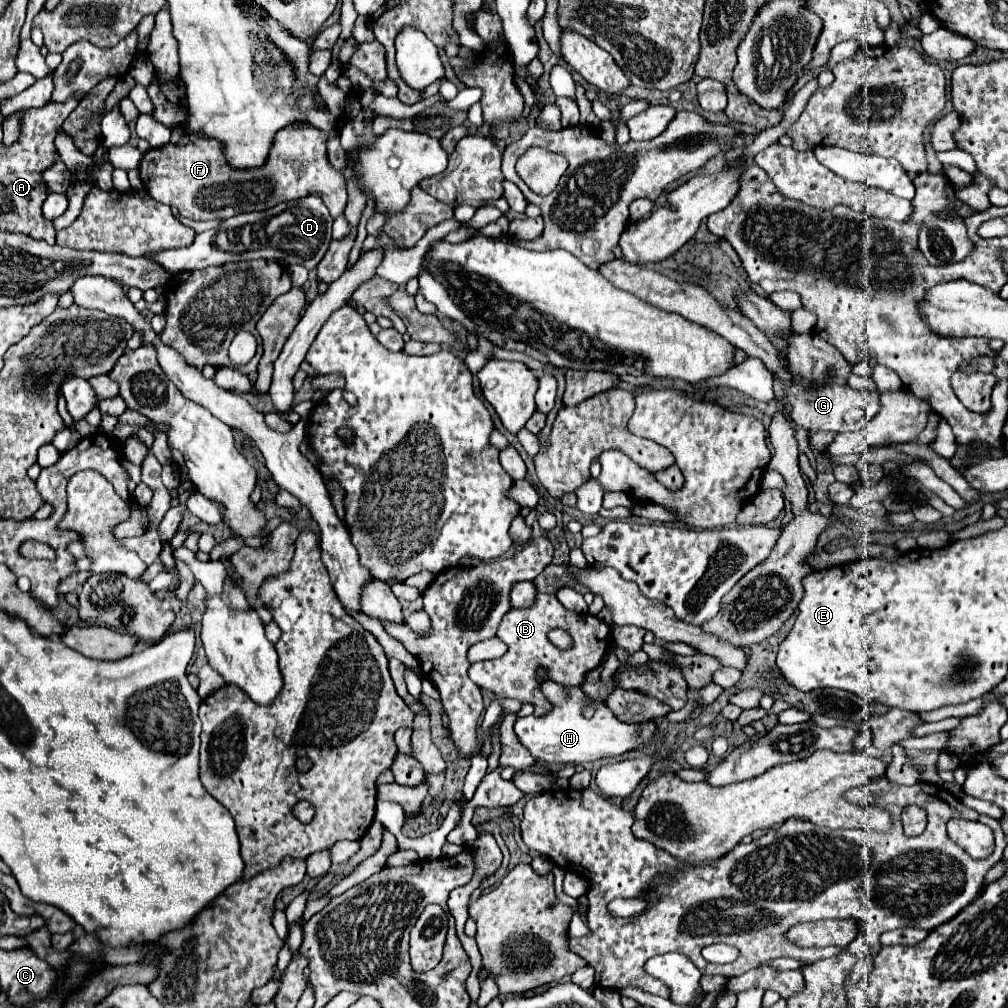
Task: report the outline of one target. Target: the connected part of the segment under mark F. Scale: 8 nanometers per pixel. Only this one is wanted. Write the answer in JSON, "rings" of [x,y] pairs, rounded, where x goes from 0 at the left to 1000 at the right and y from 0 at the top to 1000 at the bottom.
{"rings":[[[309,124],[283,126],[283,128],[275,130],[265,162],[257,168],[241,168],[241,170],[229,168],[221,160],[217,140],[197,138],[197,140],[191,140],[189,144],[166,142],[158,148],[148,148],[142,154],[142,158],[138,162],[138,176],[140,176],[146,191],[154,199],[176,207],[180,215],[186,215],[191,219],[209,219],[213,215],[227,217],[237,211],[263,209],[263,207],[269,207],[281,199],[291,199],[291,197],[299,197],[305,193],[316,193],[320,197],[320,201],[324,203],[324,207],[328,209],[328,215],[334,215],[340,211],[340,207],[344,203],[344,188],[342,188],[342,178],[340,178],[338,170],[330,168],[324,158],[324,138],[326,138],[326,134],[322,130],[309,126]]]}

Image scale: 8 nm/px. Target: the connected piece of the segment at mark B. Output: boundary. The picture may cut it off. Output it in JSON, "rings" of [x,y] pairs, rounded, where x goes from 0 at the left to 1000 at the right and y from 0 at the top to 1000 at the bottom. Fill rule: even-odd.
{"rings":[[[533,588],[531,596],[523,604],[507,604],[493,626],[493,632],[505,640],[505,646],[487,656],[475,656],[469,658],[465,664],[467,676],[471,676],[475,682],[487,686],[489,689],[501,693],[513,693],[517,697],[527,697],[531,701],[531,709],[539,709],[547,703],[547,695],[539,691],[537,686],[537,674],[533,672],[533,664],[543,664],[547,676],[559,680],[559,682],[570,682],[580,676],[580,668],[592,664],[598,658],[598,652],[606,638],[606,626],[604,620],[600,620],[596,614],[584,610],[584,608],[568,608],[561,604],[551,590]],[[549,622],[559,622],[566,628],[570,640],[563,646],[555,646],[543,636],[543,628]]]}

